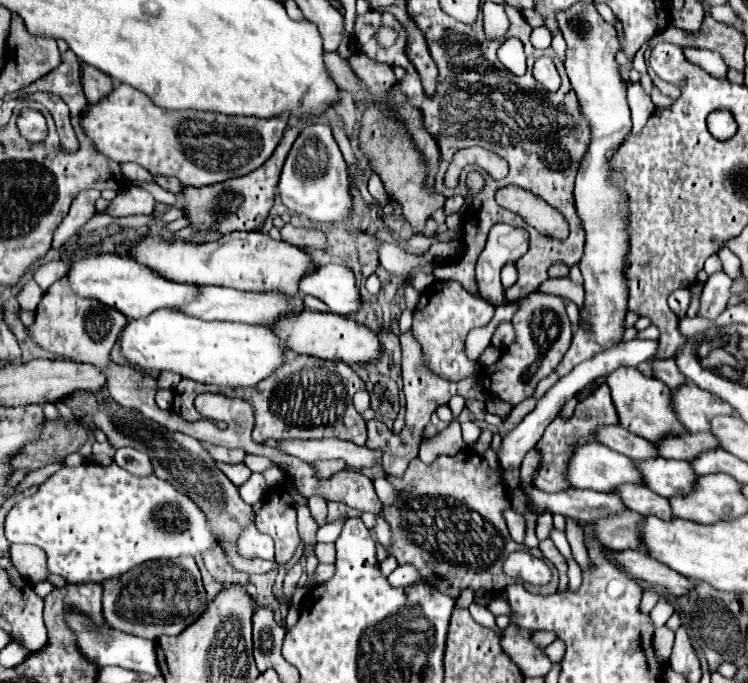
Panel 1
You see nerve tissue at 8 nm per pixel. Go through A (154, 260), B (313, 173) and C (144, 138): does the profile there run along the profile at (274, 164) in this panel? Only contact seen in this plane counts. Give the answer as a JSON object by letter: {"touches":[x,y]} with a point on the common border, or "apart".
{"A":{"touches":[241,230]},"B":{"touches":[285,159]},"C":{"touches":[240,175]}}

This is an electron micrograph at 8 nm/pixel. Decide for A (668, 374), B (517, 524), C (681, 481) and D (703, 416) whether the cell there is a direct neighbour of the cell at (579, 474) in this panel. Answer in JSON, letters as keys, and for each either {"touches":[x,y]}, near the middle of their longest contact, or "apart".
{"A":"apart","B":"apart","C":{"touches":[639,471]},"D":"apart"}

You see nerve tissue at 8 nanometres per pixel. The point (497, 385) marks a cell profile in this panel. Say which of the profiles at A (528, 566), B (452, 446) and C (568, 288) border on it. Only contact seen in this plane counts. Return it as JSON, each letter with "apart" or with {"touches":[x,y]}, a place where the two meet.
{"A":"apart","B":"apart","C":{"touches":[552,294]}}

